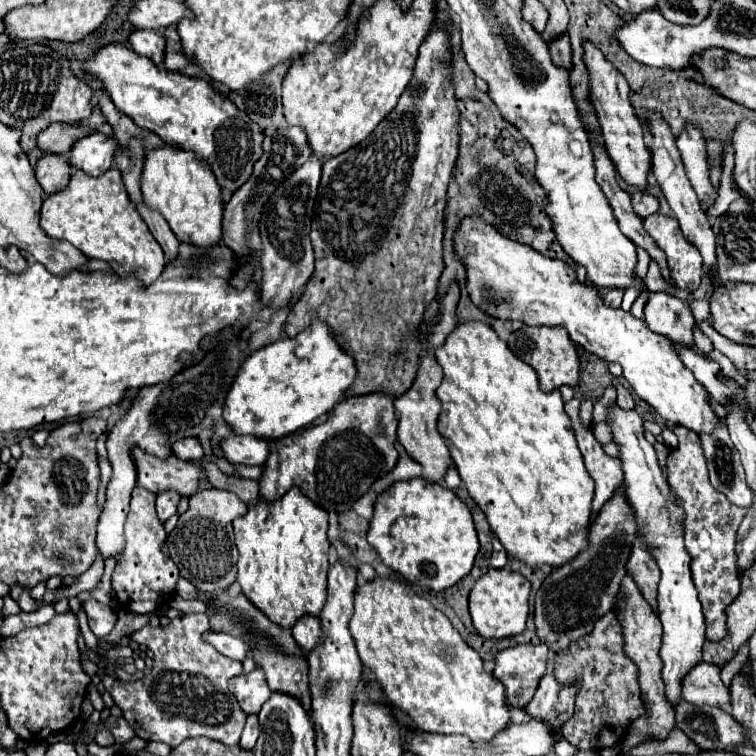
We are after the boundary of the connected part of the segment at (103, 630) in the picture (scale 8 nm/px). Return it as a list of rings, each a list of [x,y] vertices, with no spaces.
[[[95,599],[85,601],[85,611],[89,617],[89,627],[99,639],[107,637],[117,623],[117,613],[109,605],[101,605]]]

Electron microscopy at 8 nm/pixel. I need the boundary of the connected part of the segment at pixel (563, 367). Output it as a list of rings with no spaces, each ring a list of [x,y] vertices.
[[[523,325],[515,333],[509,335],[509,349],[529,363],[539,377],[541,389],[545,393],[559,389],[561,385],[573,387],[579,381],[579,355],[575,351],[575,345],[569,341],[565,329],[553,329],[553,327],[527,327]]]

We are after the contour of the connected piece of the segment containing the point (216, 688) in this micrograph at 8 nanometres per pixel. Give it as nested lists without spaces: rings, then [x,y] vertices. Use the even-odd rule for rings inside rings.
[[[193,613],[173,619],[167,627],[151,627],[131,633],[129,637],[135,643],[145,643],[145,647],[153,653],[153,673],[143,675],[137,681],[119,681],[117,685],[107,685],[107,693],[113,697],[115,705],[121,709],[123,719],[137,731],[137,735],[145,741],[163,741],[169,747],[177,747],[181,741],[189,737],[209,737],[213,741],[221,741],[223,745],[237,745],[241,739],[241,731],[245,725],[245,713],[237,705],[237,699],[229,691],[229,679],[241,673],[241,663],[221,655],[211,643],[203,639],[203,633],[211,631],[209,617],[205,613]]]

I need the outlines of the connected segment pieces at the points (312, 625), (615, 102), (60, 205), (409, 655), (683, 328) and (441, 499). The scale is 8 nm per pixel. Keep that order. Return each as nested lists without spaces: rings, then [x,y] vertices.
[[[305,615],[295,623],[291,633],[293,633],[293,639],[297,641],[297,645],[301,645],[301,649],[309,653],[309,649],[313,649],[313,645],[317,645],[317,641],[321,639],[319,619]]]
[[[585,43],[583,61],[585,61],[585,67],[589,67],[589,97],[591,97],[593,111],[597,113],[597,119],[599,119],[599,129],[605,141],[605,149],[613,159],[613,163],[617,165],[617,171],[623,177],[623,181],[639,189],[645,189],[647,173],[651,169],[651,151],[645,145],[643,125],[637,119],[635,109],[629,101],[629,85],[625,77],[621,77],[621,73],[617,71],[617,67],[609,63],[593,43]]]
[[[75,171],[67,189],[49,195],[43,201],[41,227],[51,239],[65,239],[87,259],[107,261],[115,273],[133,275],[145,285],[153,283],[165,267],[161,245],[153,239],[149,227],[129,201],[123,183],[113,181],[111,173],[89,177],[87,173]]]
[[[375,577],[355,589],[355,611],[349,621],[351,637],[355,639],[361,663],[369,667],[385,697],[403,713],[407,713],[421,731],[459,733],[477,741],[491,741],[509,723],[509,705],[505,701],[503,685],[483,669],[483,661],[451,625],[451,621],[419,597],[407,581],[391,581]]]
[[[665,291],[649,293],[647,305],[645,305],[645,321],[651,331],[665,335],[679,345],[695,349],[693,313],[687,301],[681,301]]]
[[[423,477],[395,481],[377,497],[367,541],[387,567],[409,583],[431,591],[443,591],[461,581],[471,571],[479,551],[477,531],[467,505],[451,489],[427,483]]]

